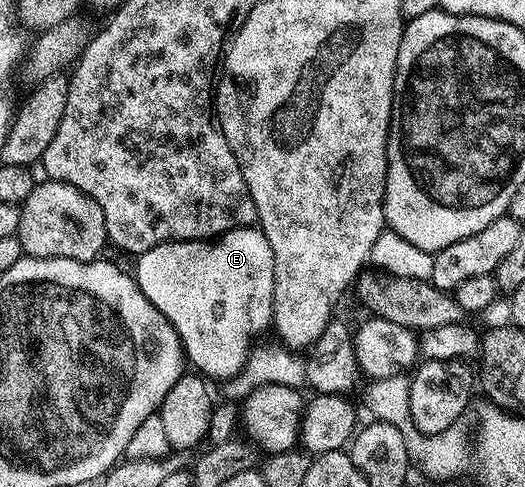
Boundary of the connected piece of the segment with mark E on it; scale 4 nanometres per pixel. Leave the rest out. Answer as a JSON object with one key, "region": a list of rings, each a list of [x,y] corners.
{"region":[[[259,226],[236,227],[215,239],[173,239],[156,243],[154,249],[138,256],[134,270],[136,284],[146,297],[174,325],[189,364],[201,376],[222,381],[240,370],[255,335],[272,327],[274,305],[274,249]]]}

